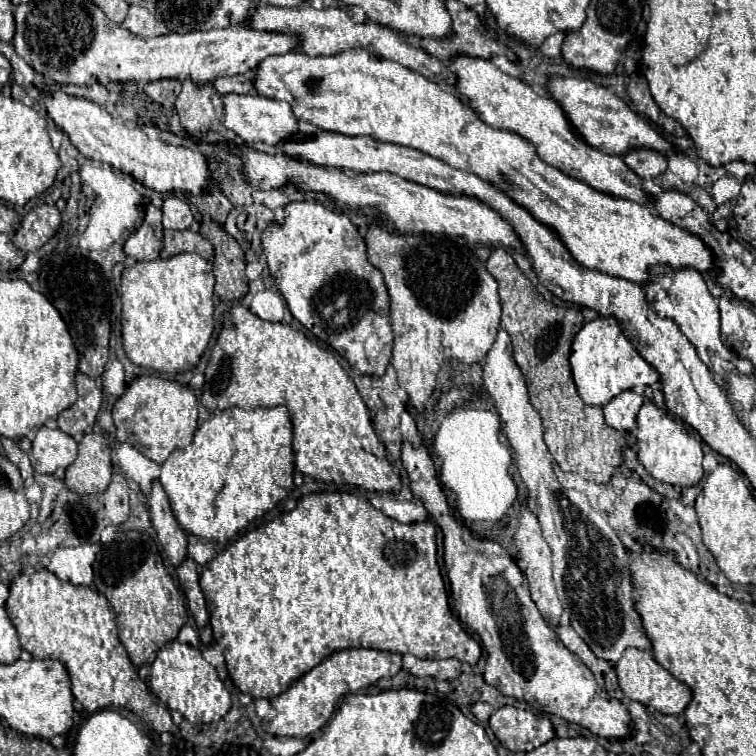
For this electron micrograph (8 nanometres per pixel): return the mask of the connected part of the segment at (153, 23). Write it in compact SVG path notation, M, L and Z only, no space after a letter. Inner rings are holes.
M132 5L128 9L128 15L126 15L122 27L126 27L130 33L134 33L138 37L156 37L156 35L168 33L168 29L164 27L164 23L160 19L156 19L148 9L138 7L138 5Z

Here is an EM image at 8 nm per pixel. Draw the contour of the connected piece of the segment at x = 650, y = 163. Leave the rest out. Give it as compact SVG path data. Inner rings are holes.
M634 149L630 153L624 155L624 163L640 177L640 179L648 179L648 177L656 177L660 173L664 173L668 157L664 153L652 151L652 149Z

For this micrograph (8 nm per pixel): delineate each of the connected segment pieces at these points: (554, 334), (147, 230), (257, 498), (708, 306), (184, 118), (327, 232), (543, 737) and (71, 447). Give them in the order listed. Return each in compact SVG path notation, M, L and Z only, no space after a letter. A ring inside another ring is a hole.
M494 249L486 261L486 271L498 283L502 303L500 325L516 341L514 361L528 381L530 403L542 417L544 442L562 471L578 473L580 477L606 485L622 465L622 449L628 445L626 433L608 427L602 411L586 411L586 405L576 395L566 367L568 339L574 337L574 325L584 325L578 311L564 311L546 303L536 287L516 267L514 259L504 249Z
M154 205L146 207L142 223L134 233L130 233L124 241L124 253L136 261L150 261L160 257L162 251L162 211Z
M230 407L230 409L224 409L224 411L214 411L208 415L206 421L202 421L194 433L194 441L190 447L184 447L184 449L176 449L162 465L160 465L160 477L158 477L158 483L162 485L164 493L168 495L170 499L170 505L172 505L172 513L176 515L176 521L180 525L180 529L184 533L190 533L190 535L196 535L198 539L206 541L206 543L226 543L230 541L232 537L236 537L248 523L260 519L268 509L272 509L276 503L280 503L282 499L286 499L290 495L290 491L294 489L294 483L292 483L292 457L286 453L290 451L290 443L292 443L292 421L288 417L288 409L286 407L268 407L268 409L254 409L254 411L244 411L240 407Z
M656 267L652 271L652 281L644 289L646 299L652 305L652 309L666 319L672 319L678 329L684 333L684 337L694 345L698 357L702 363L710 365L710 353L734 363L734 353L728 351L720 339L720 317L718 317L718 305L714 297L708 293L706 283L702 275L696 269L668 269L668 267ZM664 289L666 297L656 299L656 293Z
M182 81L182 91L176 97L176 113L188 135L200 135L212 127L212 123L222 121L222 95L212 87L212 83L188 83Z
M294 201L284 207L284 219L270 223L262 233L262 253L278 293L284 297L292 317L314 337L336 349L362 375L380 377L386 371L392 351L388 293L384 277L368 263L366 247L346 215L332 213L316 201Z
M500 707L490 715L494 737L512 753L532 751L554 739L550 717L532 709Z
M42 425L36 429L30 461L36 473L56 473L58 469L66 469L76 459L76 441L62 433L60 429L50 429Z

